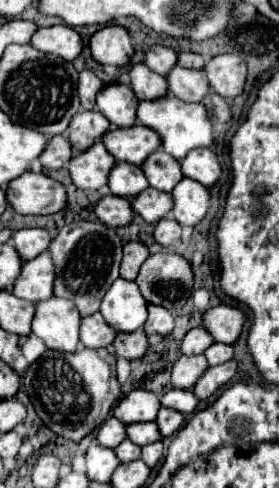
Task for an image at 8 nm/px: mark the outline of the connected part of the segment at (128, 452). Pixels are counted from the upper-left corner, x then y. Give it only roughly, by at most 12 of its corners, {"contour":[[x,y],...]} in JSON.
{"contour":[[124,439],[116,449],[120,463],[140,457],[140,447]]}

